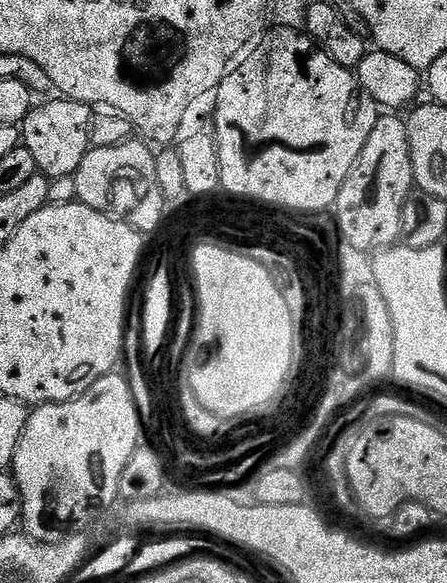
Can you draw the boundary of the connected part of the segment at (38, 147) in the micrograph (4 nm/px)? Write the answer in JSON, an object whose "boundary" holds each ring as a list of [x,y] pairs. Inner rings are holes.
{"boundary":[[[55,97],[55,102],[35,105],[20,127],[20,142],[32,152],[39,171],[53,180],[60,176],[74,176],[84,156],[92,149],[90,129],[96,117],[95,111],[84,102]]]}

